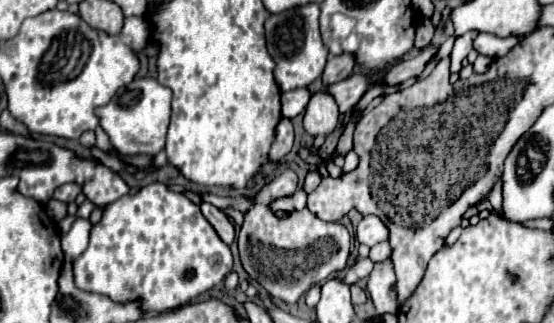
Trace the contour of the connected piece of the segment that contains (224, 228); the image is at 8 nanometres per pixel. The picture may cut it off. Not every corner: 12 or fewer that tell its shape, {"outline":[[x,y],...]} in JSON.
{"outline":[[202,203],[204,217],[224,243],[236,239],[234,225],[220,209]]}

